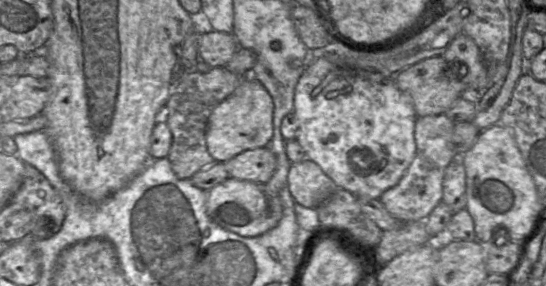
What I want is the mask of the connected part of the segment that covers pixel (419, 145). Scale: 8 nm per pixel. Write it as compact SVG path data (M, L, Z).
M444 113L418 117L414 137L416 153L397 185L386 190L379 200L401 222L425 221L442 201L445 170L454 157L452 134L455 123Z

